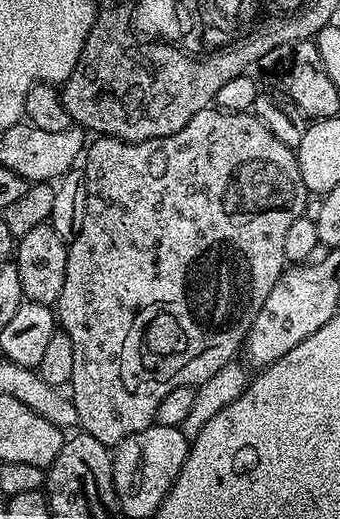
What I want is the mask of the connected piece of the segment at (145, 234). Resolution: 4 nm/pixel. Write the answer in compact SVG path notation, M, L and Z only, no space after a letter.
M217 106L200 110L184 130L168 134L164 138L152 138L144 142L128 144L114 136L99 135L89 141L84 152L84 171L86 174L86 193L88 210L84 214L84 226L68 244L68 266L64 270L64 290L56 305L56 320L61 331L72 342L72 378L68 388L76 406L78 424L81 431L87 432L101 444L117 446L121 440L137 432L143 432L155 423L154 415L163 398L176 386L194 388L206 384L212 374L224 365L231 363L234 356L243 351L246 336L256 314L268 302L272 286L281 278L288 261L284 254L284 237L287 236L292 222L307 215L306 199L308 193L304 178L300 174L295 149L284 146L264 122L249 111L223 112Z

